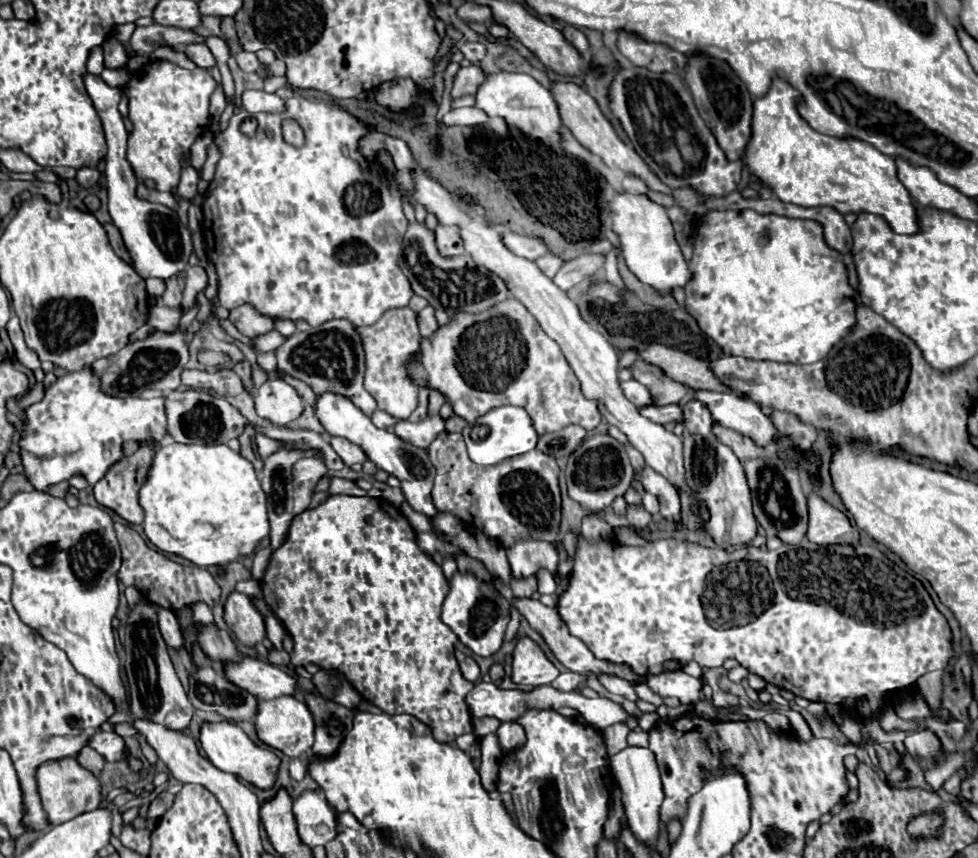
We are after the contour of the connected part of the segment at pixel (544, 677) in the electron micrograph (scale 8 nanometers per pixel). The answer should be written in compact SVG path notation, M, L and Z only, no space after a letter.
M520 637L512 653L512 681L520 685L548 685L558 677L558 669L530 637Z

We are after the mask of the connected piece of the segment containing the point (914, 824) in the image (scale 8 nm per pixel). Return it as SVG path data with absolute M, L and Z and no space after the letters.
M922 813L908 821L906 829L912 839L926 839L926 837L938 837L942 827L942 815L940 813Z

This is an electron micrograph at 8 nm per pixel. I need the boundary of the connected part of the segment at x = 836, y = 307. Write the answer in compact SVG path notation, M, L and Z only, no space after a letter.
M712 211L704 217L696 219L696 231L692 233L692 259L688 263L688 269L692 273L690 281L684 285L686 301L684 309L696 319L700 329L714 339L724 353L728 355L742 355L748 359L766 359L766 361L780 361L780 363L816 363L828 355L828 351L844 339L850 329L856 325L856 289L848 283L848 269L844 265L844 257L840 251L828 247L824 241L824 231L818 221L812 219L790 219L782 215L738 215L736 211Z

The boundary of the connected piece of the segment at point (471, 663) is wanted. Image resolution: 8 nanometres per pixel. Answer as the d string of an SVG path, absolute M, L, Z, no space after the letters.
M466 657L466 659L464 659L464 663L460 665L460 669L462 669L462 675L464 675L468 681L476 683L476 681L480 679L480 669L478 669L478 663L476 663L472 657Z

